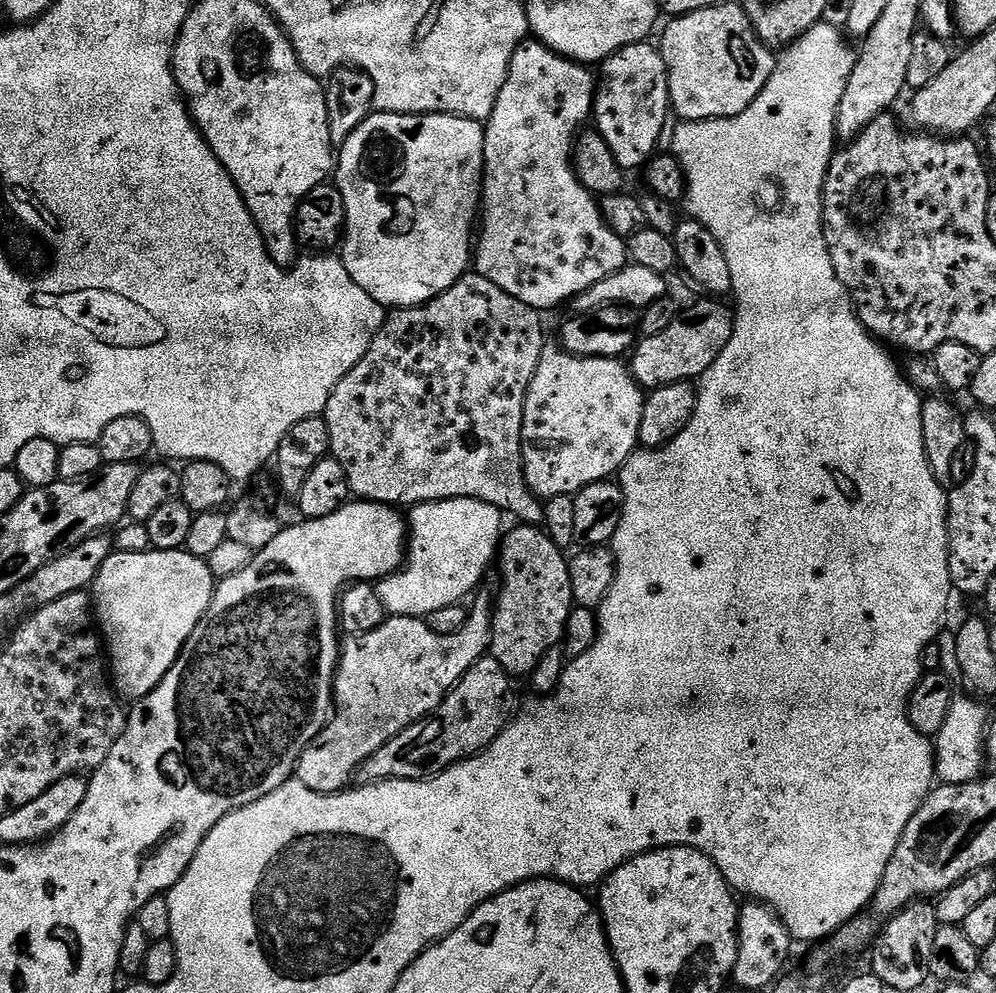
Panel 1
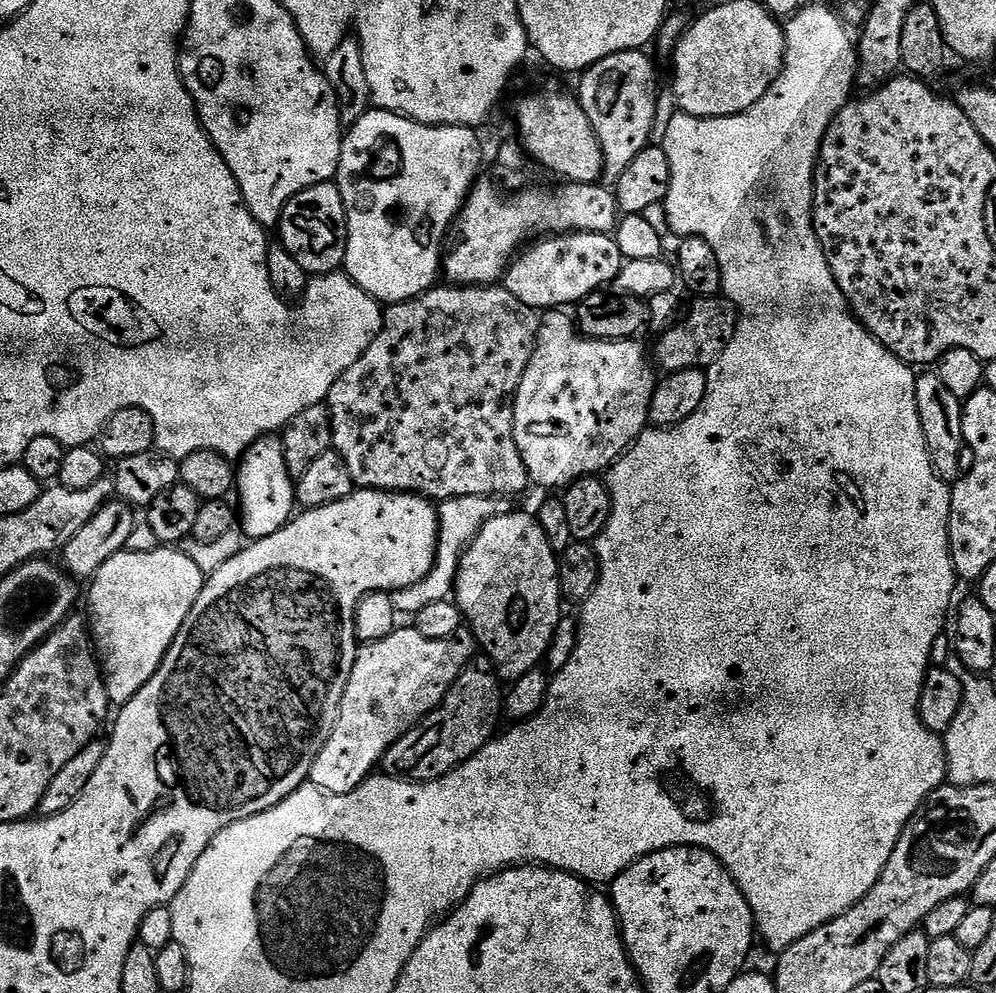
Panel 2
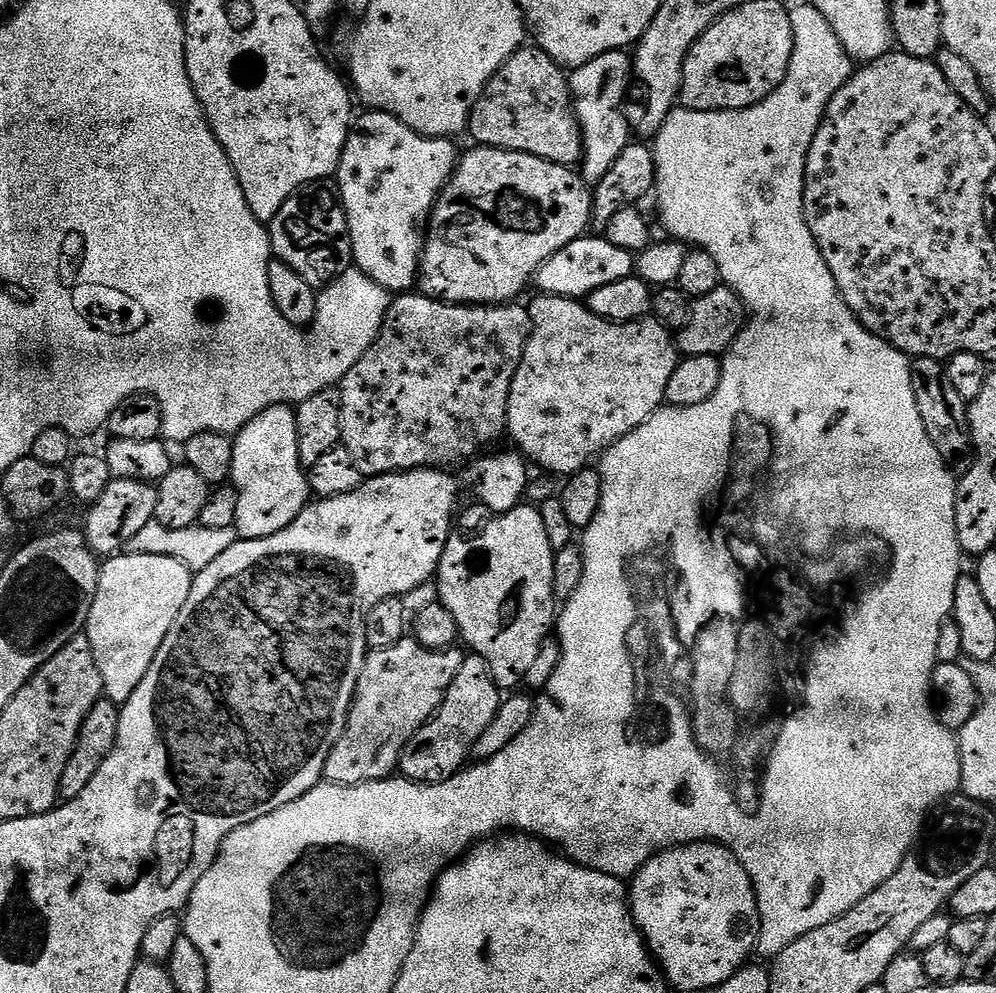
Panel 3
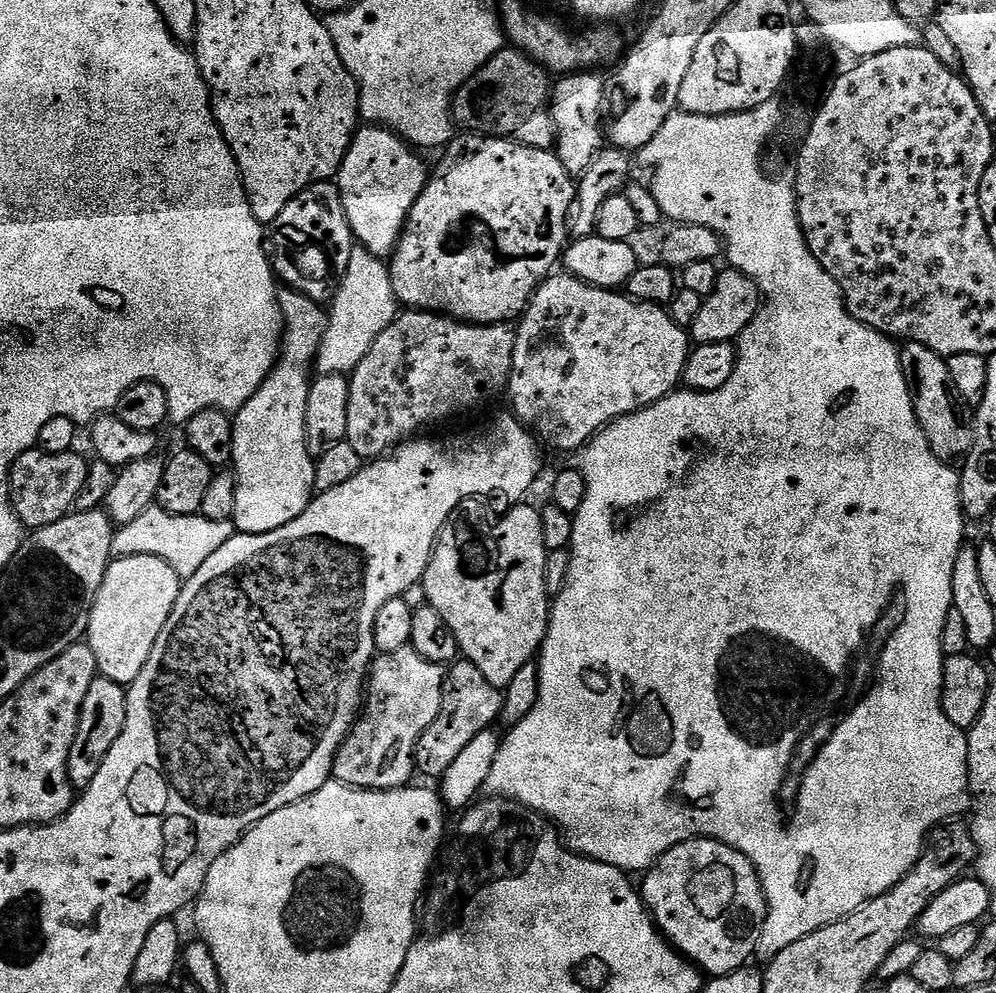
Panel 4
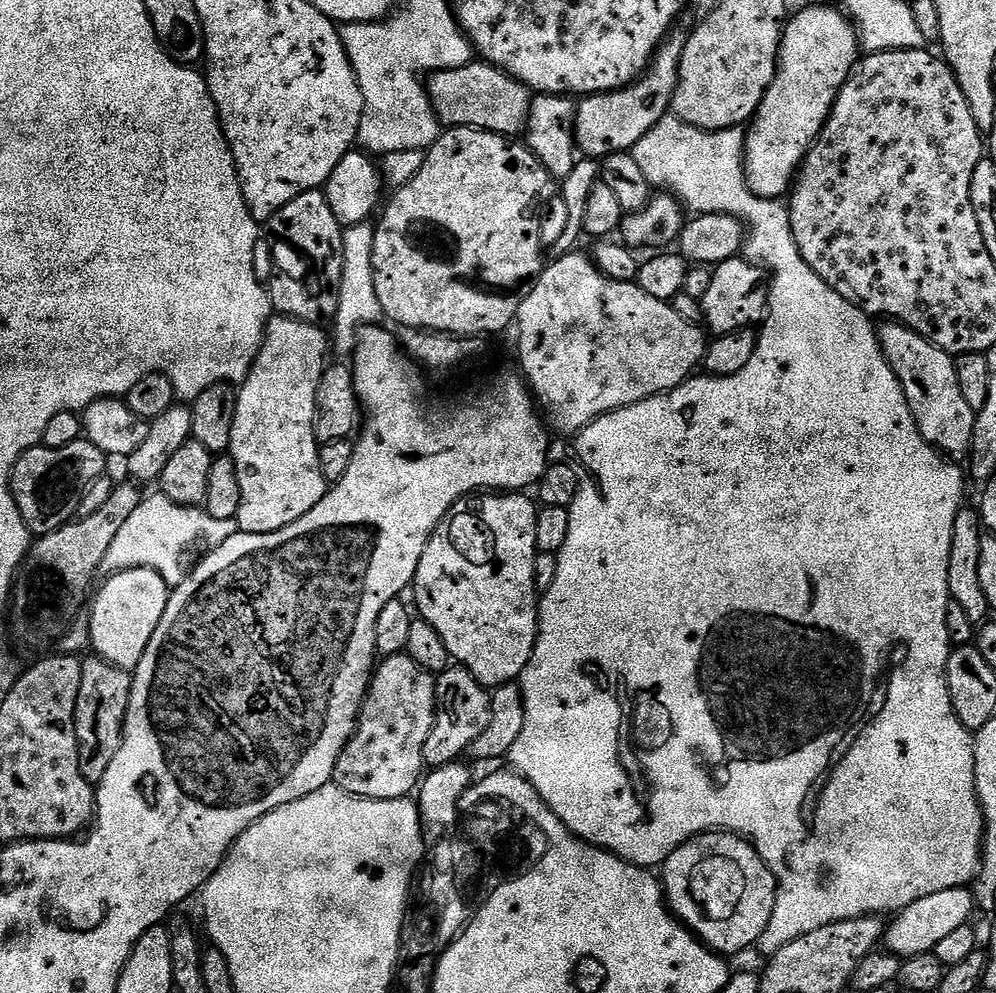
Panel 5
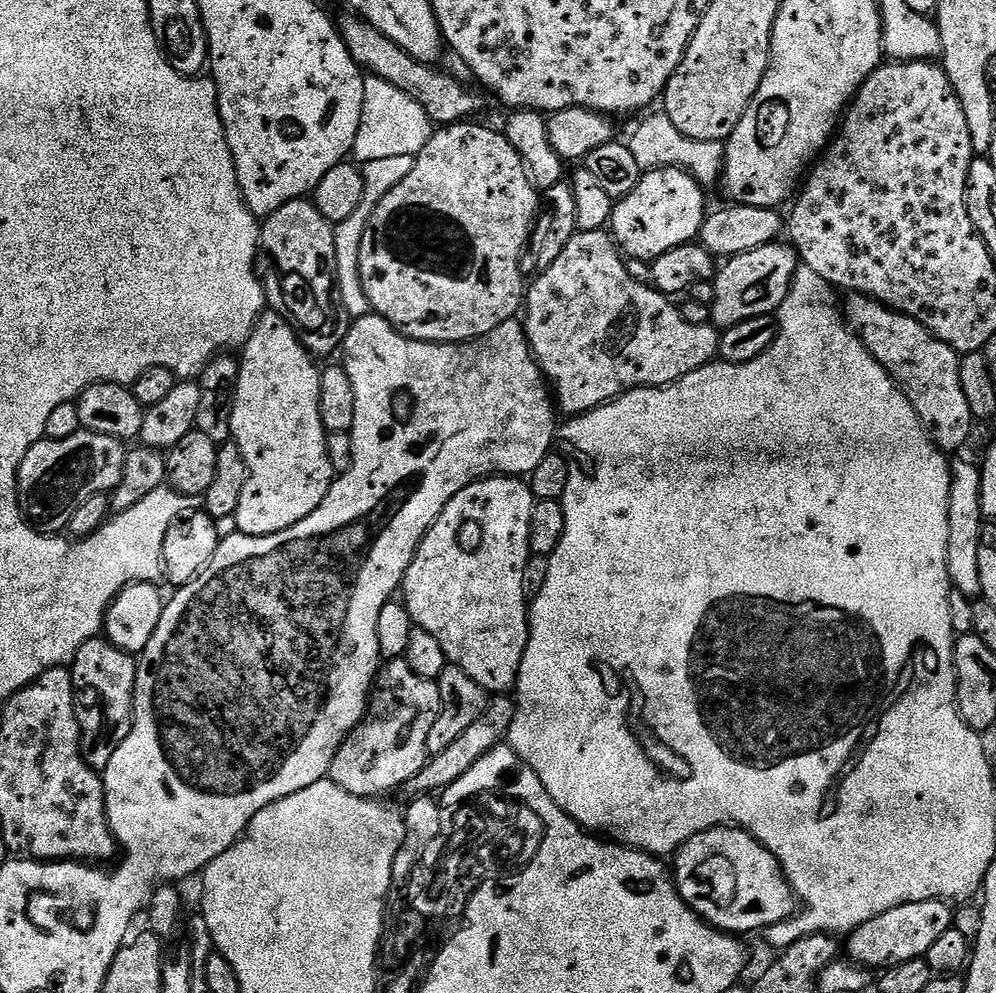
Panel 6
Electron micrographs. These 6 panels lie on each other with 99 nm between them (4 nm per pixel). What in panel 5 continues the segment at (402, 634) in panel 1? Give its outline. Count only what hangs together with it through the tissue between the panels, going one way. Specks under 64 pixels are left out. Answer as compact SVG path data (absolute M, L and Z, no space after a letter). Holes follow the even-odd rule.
M407 654L389 656L379 661L373 671L372 683L364 697L356 730L342 751L332 775L335 787L352 796L365 796L368 800L403 800L417 791L422 779L424 743L436 721L436 676L426 671Z

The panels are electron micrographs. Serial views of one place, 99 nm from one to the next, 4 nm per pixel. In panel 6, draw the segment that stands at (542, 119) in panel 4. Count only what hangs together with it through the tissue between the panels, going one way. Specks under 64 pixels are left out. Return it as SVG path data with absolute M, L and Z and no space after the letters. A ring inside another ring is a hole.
M344 14L344 17L338 20L338 27L340 37L343 38L346 50L352 55L354 62L359 64L365 73L390 82L390 86L398 86L402 94L410 94L410 98L414 98L414 102L418 102L418 106L426 110L433 125L459 124L475 117L472 115L480 108L479 94L471 92L466 85L459 84L454 77L439 72L439 67L415 60L413 56L406 54L406 50L390 42L386 34L374 30L374 26L370 26L355 14Z

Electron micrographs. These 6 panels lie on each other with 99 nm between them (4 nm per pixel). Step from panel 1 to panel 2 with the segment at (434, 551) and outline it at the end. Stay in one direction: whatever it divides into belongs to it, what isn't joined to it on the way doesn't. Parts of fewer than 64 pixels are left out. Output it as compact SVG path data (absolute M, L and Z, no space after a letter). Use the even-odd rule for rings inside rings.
M456 496L439 505L440 542L436 545L436 561L430 574L426 574L422 582L414 586L406 586L401 592L391 593L392 601L396 603L397 613L415 614L418 610L422 610L422 606L430 606L430 602L442 602L453 595L458 566L464 557L465 548L476 537L481 526L501 511L500 504L499 499L491 496Z

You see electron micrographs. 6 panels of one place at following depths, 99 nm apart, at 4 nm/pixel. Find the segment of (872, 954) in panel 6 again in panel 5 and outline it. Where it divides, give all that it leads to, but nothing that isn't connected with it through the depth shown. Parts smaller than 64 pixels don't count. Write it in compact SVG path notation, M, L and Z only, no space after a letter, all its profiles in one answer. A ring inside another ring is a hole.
M968 886L938 890L938 894L926 894L926 898L918 898L918 902L900 909L891 917L892 924L890 920L884 933L883 947L893 956L901 958L935 952L938 942L958 930L958 926L969 923L973 919L972 911L975 913L977 908L973 889Z

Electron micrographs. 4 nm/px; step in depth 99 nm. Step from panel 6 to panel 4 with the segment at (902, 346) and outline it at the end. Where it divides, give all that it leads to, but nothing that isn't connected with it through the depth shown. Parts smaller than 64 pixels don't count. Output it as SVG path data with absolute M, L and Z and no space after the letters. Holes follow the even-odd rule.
M908 342L903 345L900 361L908 388L912 392L916 417L924 427L924 433L934 454L945 462L956 462L956 459L959 461L967 457L974 446L974 412L957 394L950 378L947 359L926 346Z

